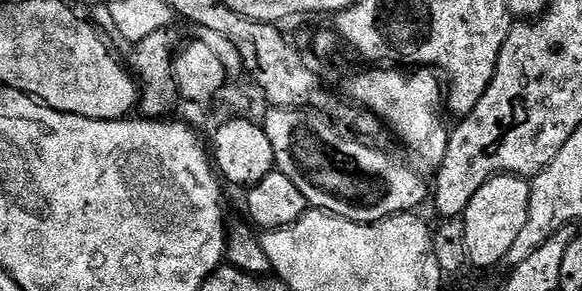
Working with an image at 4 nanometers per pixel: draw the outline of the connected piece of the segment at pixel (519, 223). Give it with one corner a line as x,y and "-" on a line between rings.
517,174
494,175
477,188
473,200
469,200
469,208
465,208
461,216
465,224
465,244
469,247
467,261
472,267
487,270
498,262
506,263
509,248
513,248
521,228
525,228
525,220
529,220
530,195
530,181

